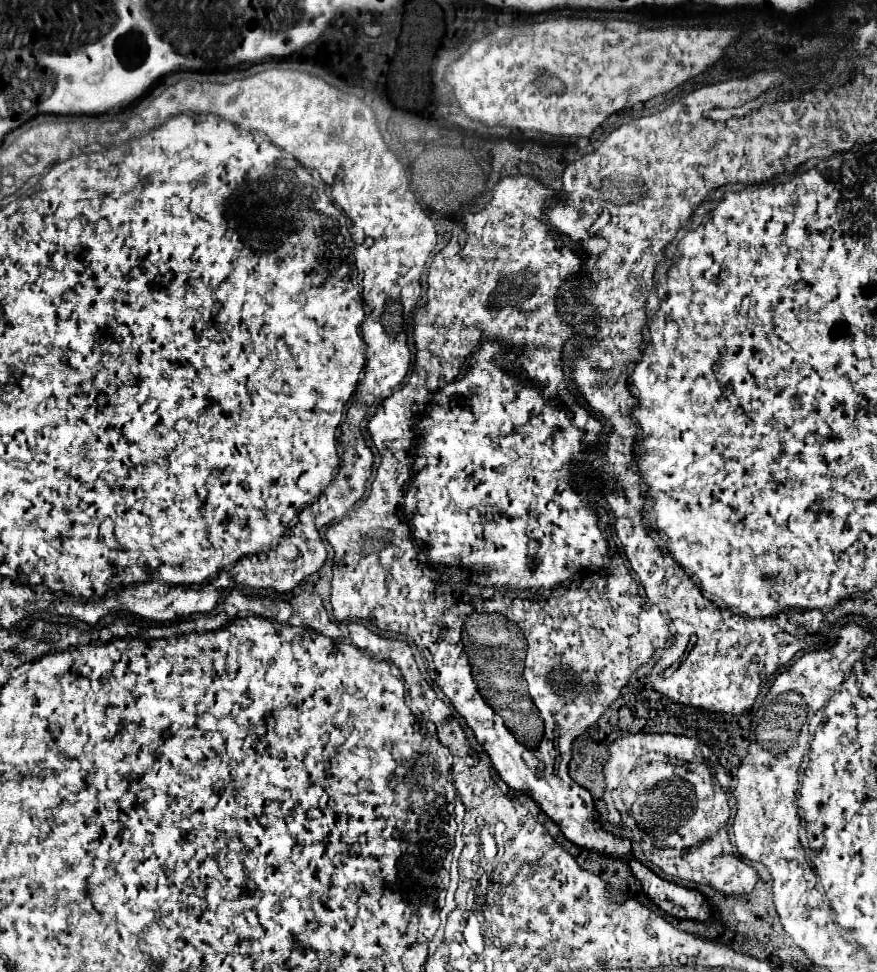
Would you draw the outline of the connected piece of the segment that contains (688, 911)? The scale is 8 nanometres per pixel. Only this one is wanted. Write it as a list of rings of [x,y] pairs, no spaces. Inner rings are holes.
[[[629,861],[629,867],[635,879],[641,881],[643,891],[649,895],[649,899],[665,913],[679,919],[693,919],[693,921],[705,921],[711,917],[711,907],[699,891],[663,881],[639,861]]]

